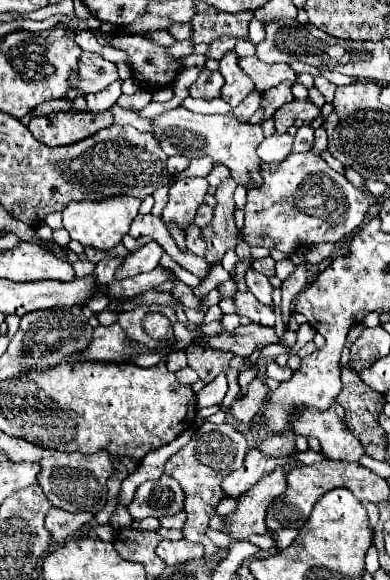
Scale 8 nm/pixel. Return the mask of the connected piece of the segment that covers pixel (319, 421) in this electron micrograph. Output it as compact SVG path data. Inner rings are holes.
M334 403L326 413L302 413L298 435L316 437L322 445L322 455L332 461L358 461L366 451L364 445L346 427L342 405Z

